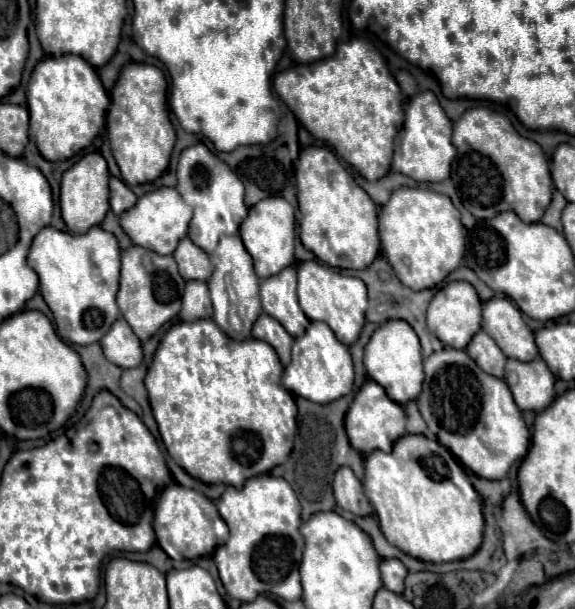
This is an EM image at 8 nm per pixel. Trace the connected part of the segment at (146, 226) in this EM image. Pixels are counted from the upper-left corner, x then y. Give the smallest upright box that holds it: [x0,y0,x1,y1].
[120,187,192,255]

